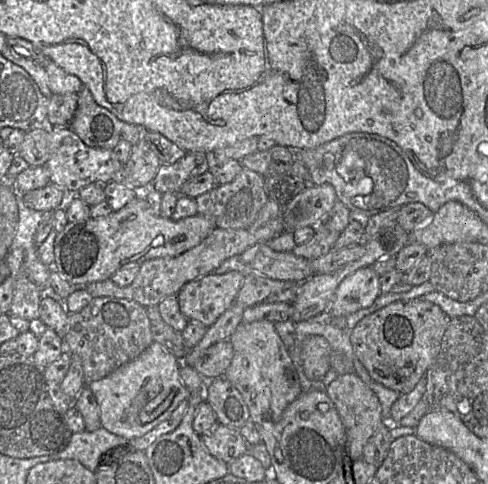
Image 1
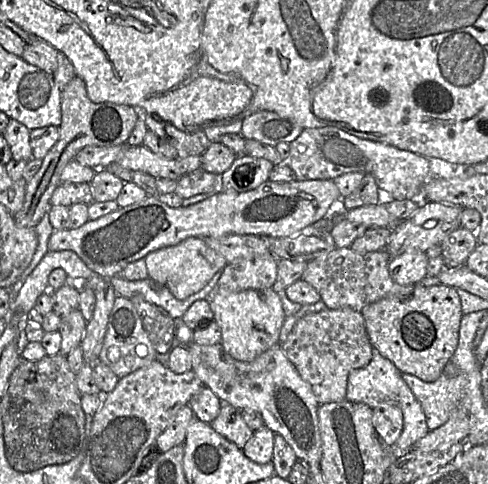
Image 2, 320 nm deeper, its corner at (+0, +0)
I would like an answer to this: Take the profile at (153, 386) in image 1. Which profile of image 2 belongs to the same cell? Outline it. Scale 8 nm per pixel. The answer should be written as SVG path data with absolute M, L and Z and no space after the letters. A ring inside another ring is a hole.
M271 288L231 292L217 290L209 297L214 320L221 329L221 345L232 358L250 362L279 344L279 334L285 320L280 294Z

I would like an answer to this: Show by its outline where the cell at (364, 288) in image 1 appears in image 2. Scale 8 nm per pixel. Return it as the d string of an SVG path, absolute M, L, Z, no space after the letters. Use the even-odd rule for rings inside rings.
M407 251L393 256L388 265L389 274L400 285L418 284L430 274L429 255L424 251Z

